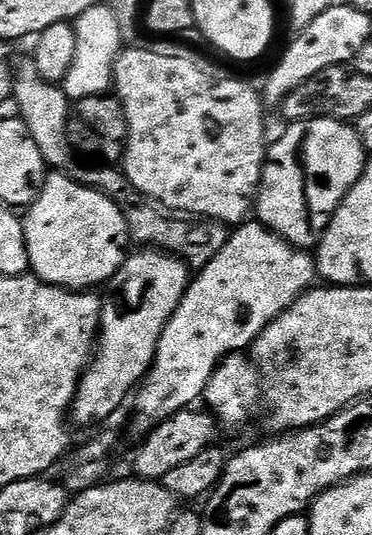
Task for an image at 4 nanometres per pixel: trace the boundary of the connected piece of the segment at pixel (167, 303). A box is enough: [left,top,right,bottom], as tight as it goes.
[72,247,192,425]

